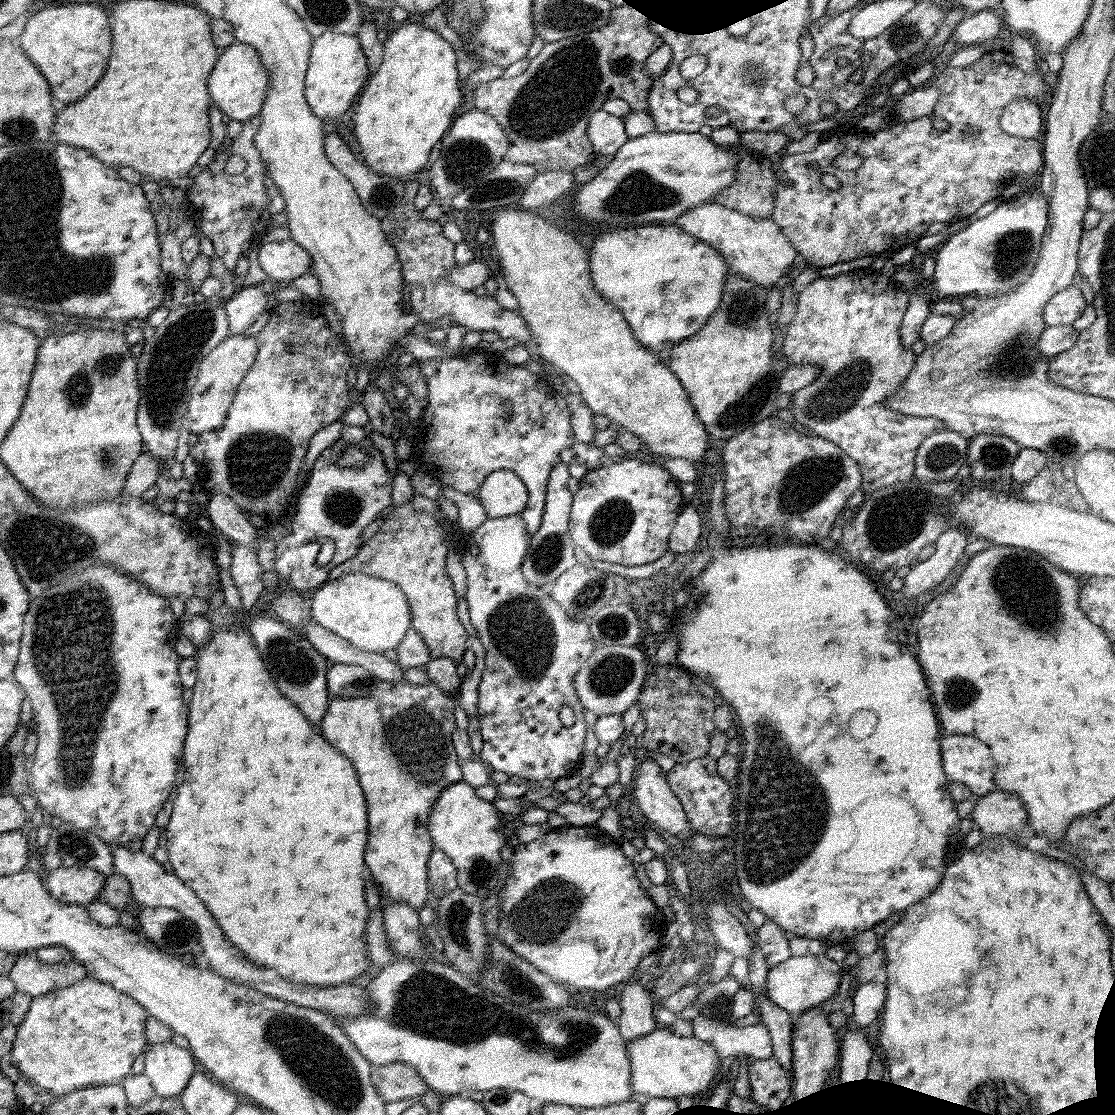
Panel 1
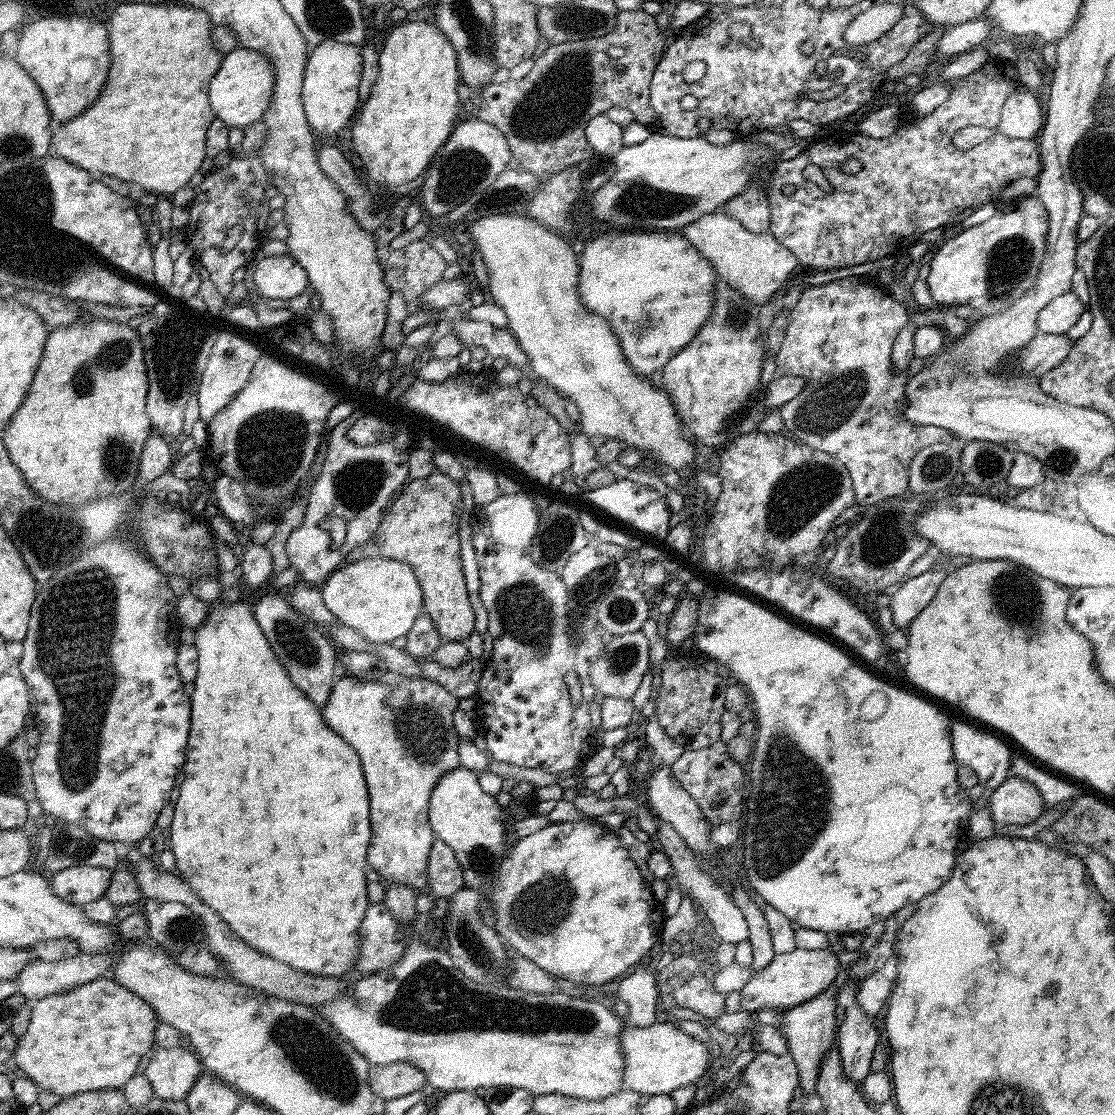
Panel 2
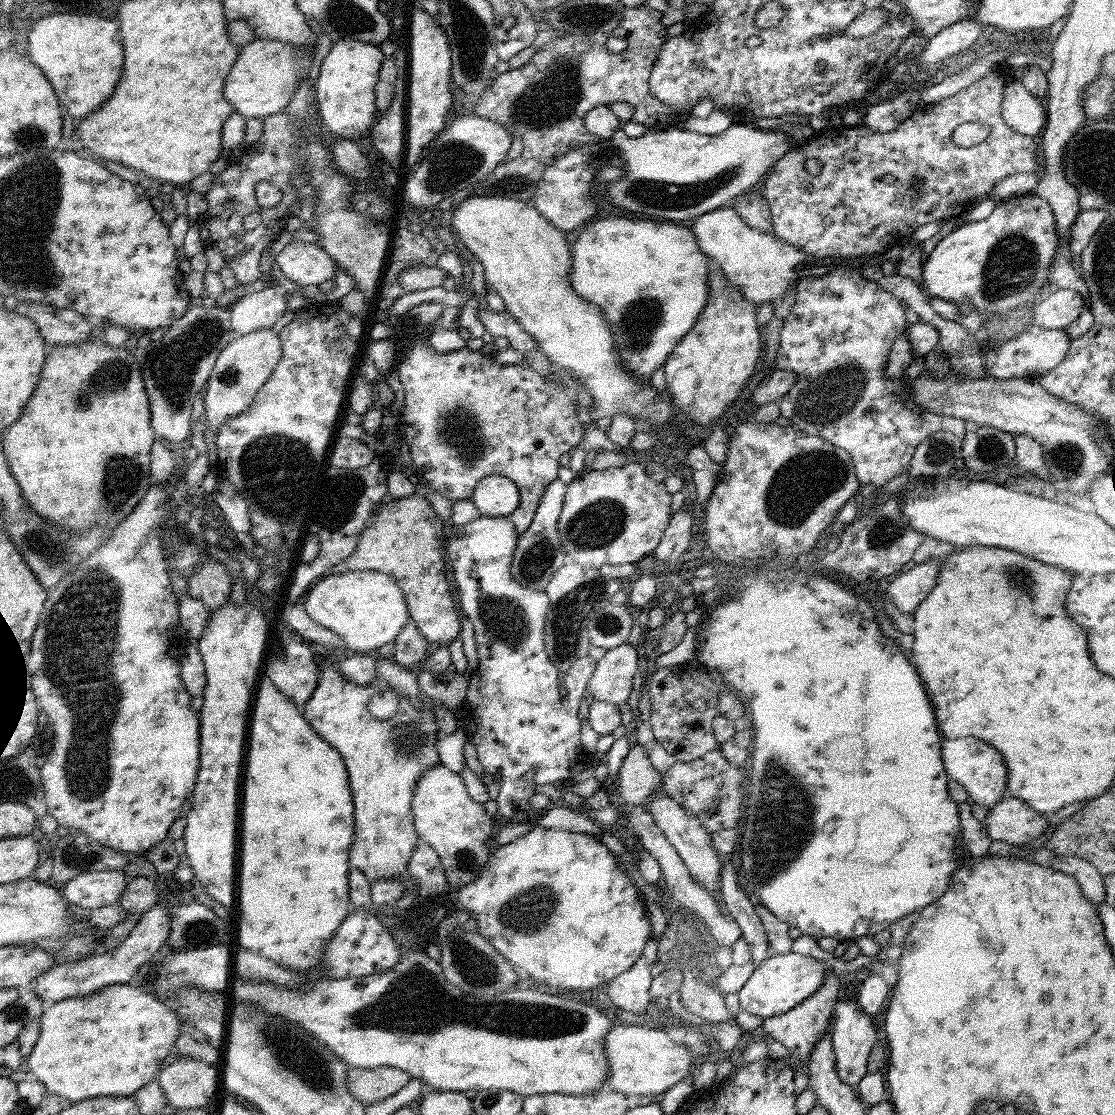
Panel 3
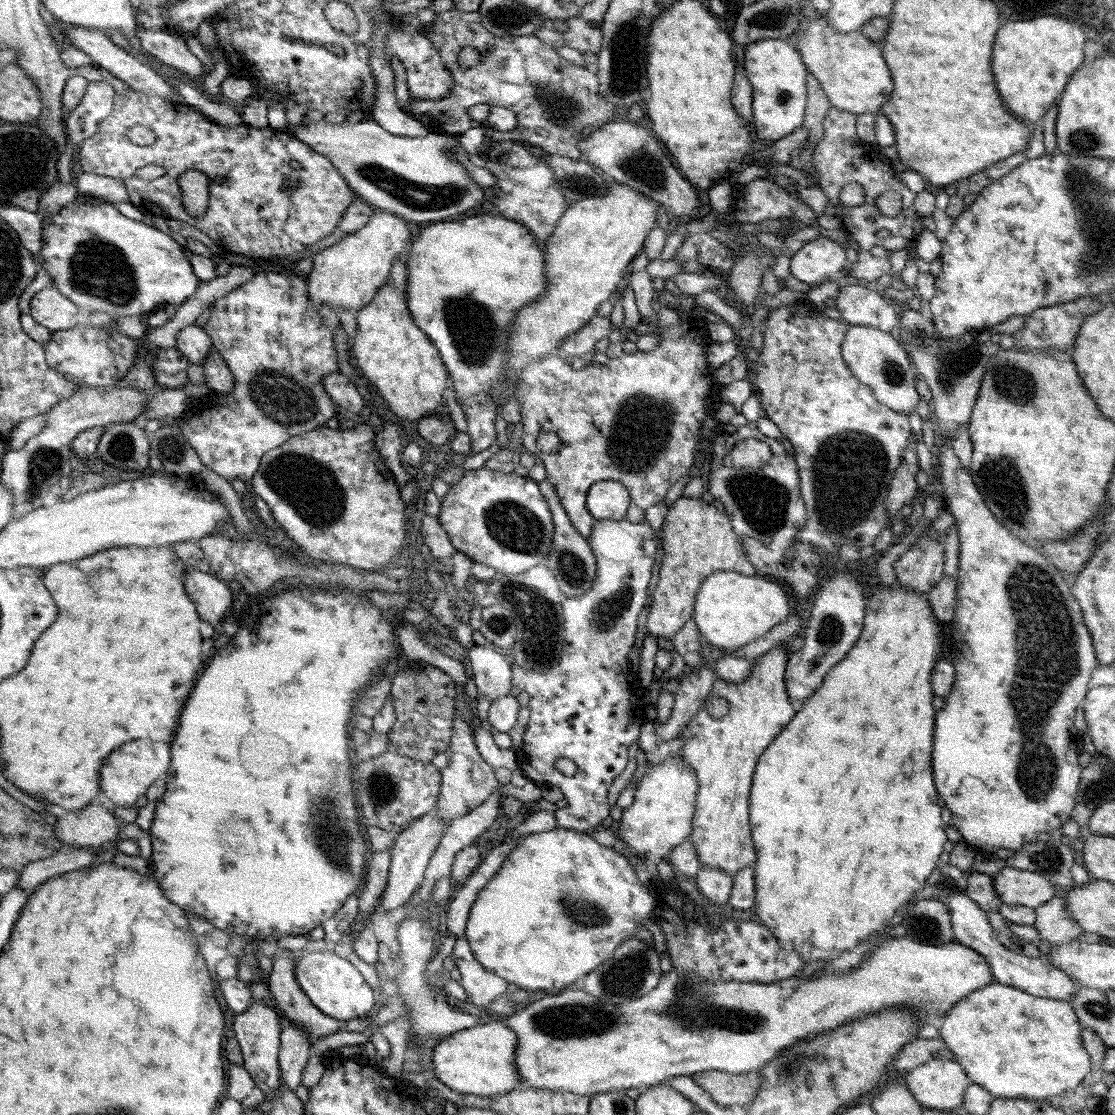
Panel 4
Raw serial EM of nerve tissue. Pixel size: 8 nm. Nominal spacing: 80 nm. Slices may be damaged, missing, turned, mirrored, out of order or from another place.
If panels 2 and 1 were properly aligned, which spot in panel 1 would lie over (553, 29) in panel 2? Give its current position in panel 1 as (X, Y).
(556, 24)

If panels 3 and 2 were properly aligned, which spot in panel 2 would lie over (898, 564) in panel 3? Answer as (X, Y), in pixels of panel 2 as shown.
(893, 579)

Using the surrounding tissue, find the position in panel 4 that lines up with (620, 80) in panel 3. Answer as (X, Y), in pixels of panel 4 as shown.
(487, 81)

